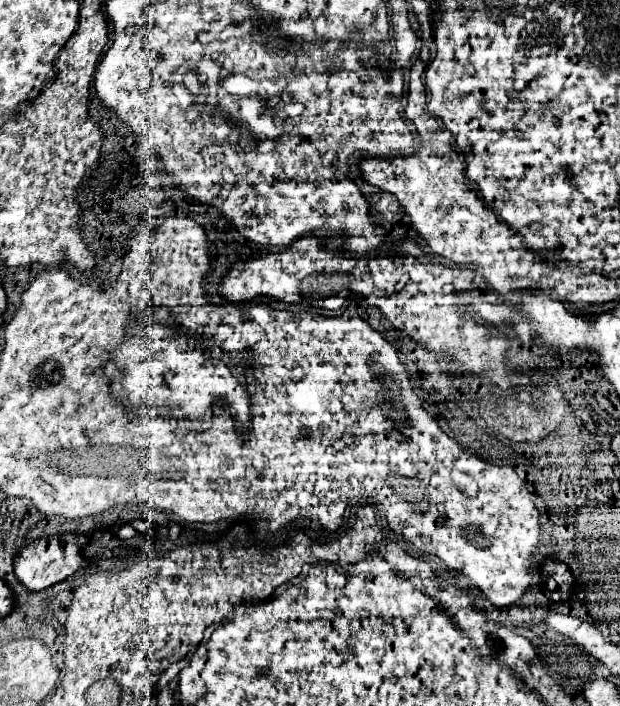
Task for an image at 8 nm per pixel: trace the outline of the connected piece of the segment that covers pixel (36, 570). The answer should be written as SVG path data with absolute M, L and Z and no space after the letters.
M64 533L50 539L38 539L18 553L18 557L14 559L14 573L22 581L22 585L26 585L30 591L42 591L56 583L66 581L68 577L76 575L80 569L88 567L88 561L80 555L80 551L82 551L80 535Z

